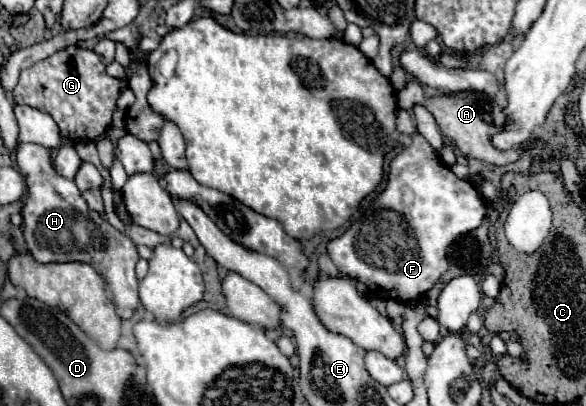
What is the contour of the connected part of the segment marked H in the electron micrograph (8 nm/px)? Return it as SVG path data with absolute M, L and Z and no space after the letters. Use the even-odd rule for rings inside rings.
M20 143L16 151L20 173L28 185L24 205L24 241L30 253L40 263L82 261L92 265L106 281L108 297L118 307L122 319L130 319L138 307L138 277L134 267L138 263L136 245L130 237L116 231L96 211L88 209L74 181L60 177L52 163L50 151L36 143Z

